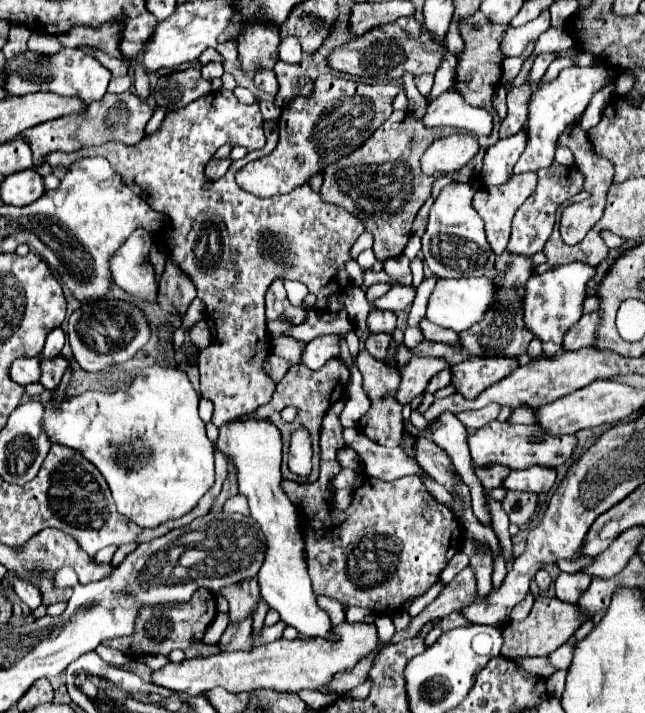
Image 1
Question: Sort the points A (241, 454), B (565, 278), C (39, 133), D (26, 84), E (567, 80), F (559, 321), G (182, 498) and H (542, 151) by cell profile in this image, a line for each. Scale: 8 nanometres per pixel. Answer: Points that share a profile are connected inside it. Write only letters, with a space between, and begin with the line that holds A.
A
B F
C
D
E H
G

